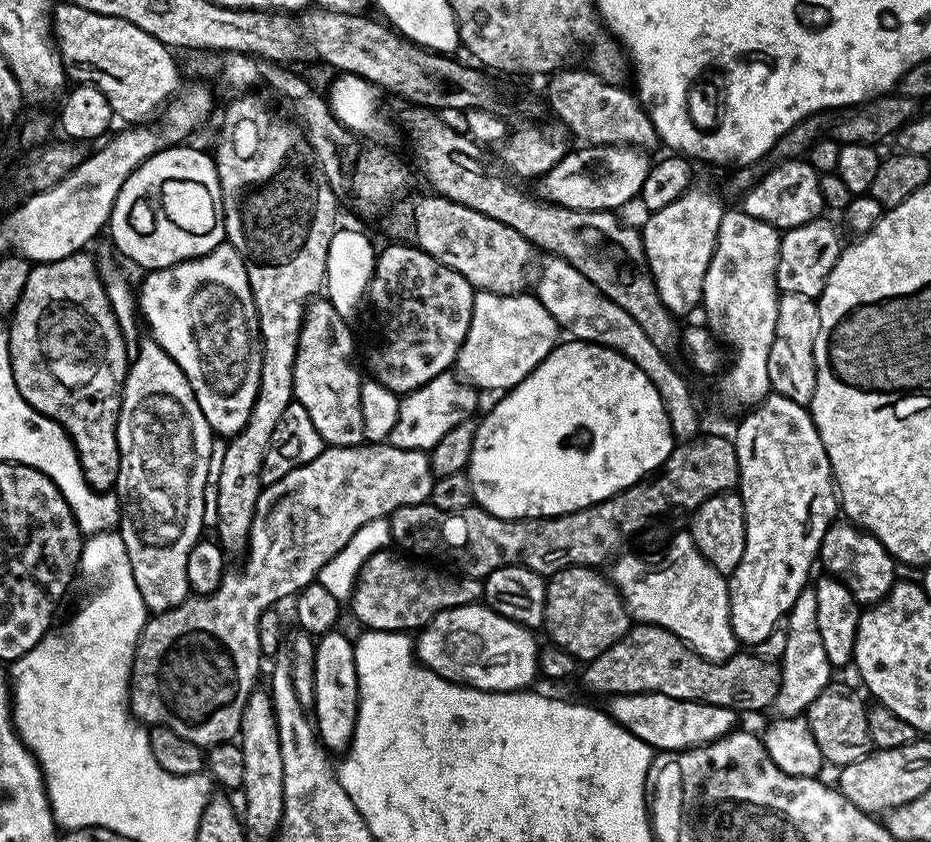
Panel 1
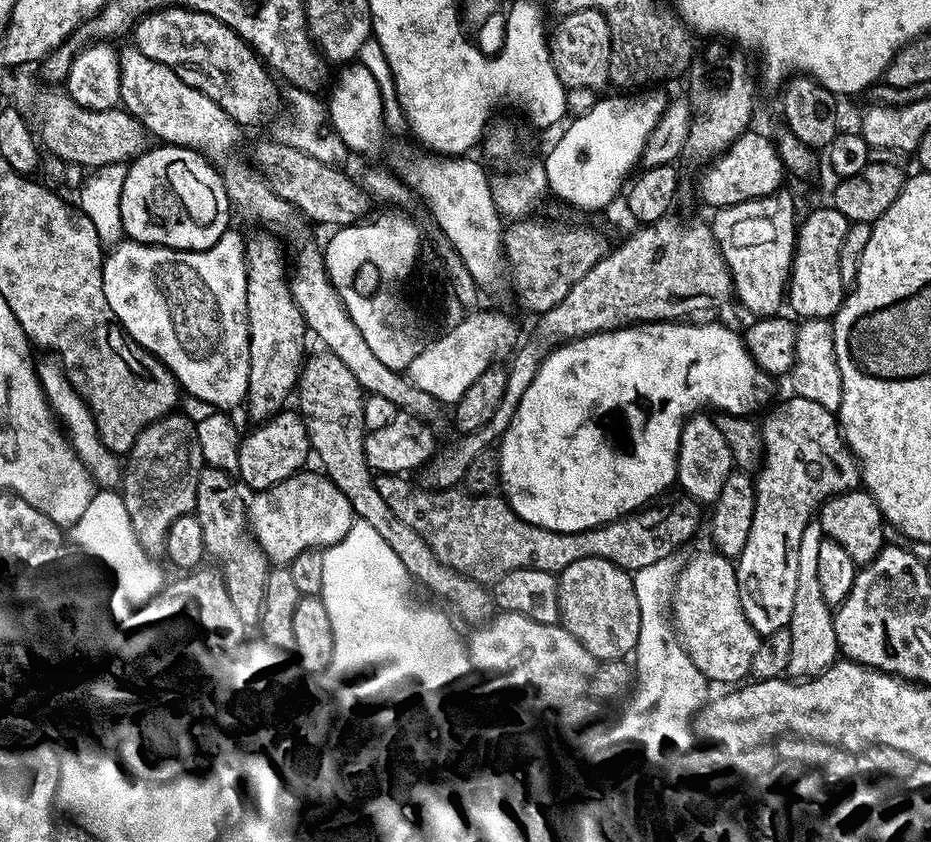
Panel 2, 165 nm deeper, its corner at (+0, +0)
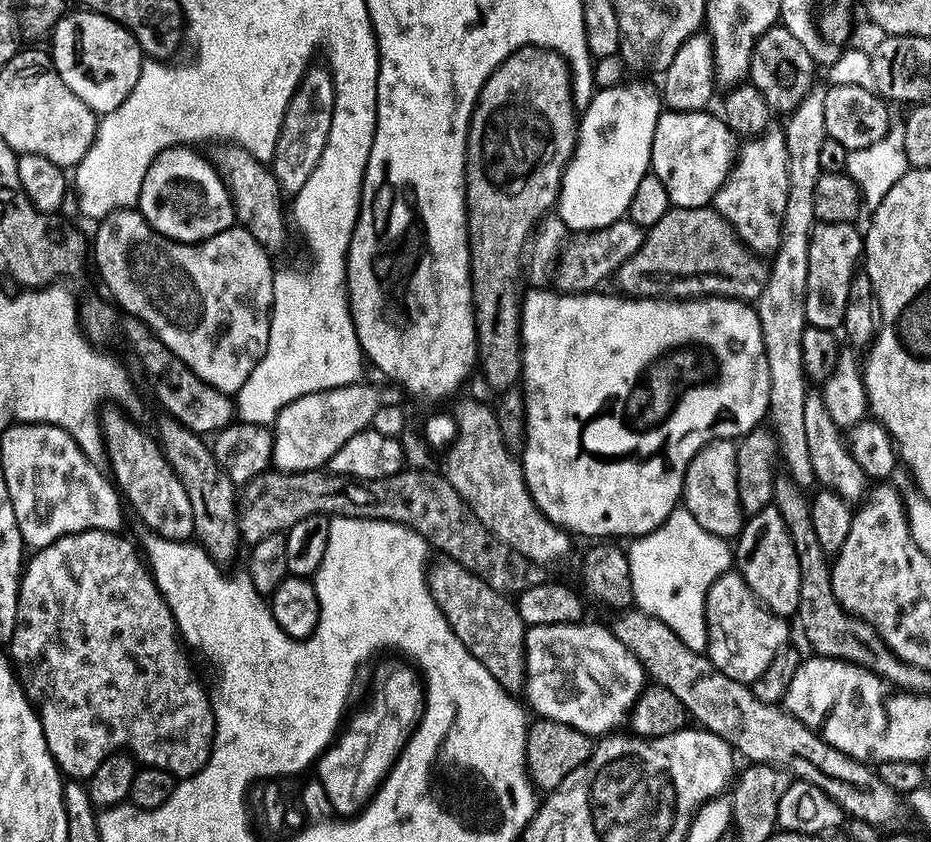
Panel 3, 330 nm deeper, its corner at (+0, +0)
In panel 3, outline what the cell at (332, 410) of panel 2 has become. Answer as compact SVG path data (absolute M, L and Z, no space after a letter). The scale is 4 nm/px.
M437 555L429 563L427 569L428 589L438 606L438 610L446 618L450 630L494 674L498 686L513 694L523 693L526 662L524 661L524 634L526 625L518 614L515 603L505 593L494 590L494 586L486 586L482 578L470 574L458 562L449 556Z

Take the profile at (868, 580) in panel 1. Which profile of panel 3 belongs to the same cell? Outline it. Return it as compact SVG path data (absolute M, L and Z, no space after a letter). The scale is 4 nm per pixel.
M809 391L804 408L804 429L806 430L806 447L810 450L810 466L816 475L815 483L821 489L838 494L849 504L856 506L863 501L870 481L864 468L854 462L854 454L850 454L845 433L830 418L830 410L826 410L826 402L819 391Z

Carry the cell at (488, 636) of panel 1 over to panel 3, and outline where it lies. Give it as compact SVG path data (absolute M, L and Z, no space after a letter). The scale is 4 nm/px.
M555 624L554 626L531 626L524 634L524 675L523 695L528 696L527 707L533 708L537 717L566 723L574 731L588 738L600 738L617 731L619 724L628 719L628 713L646 687L646 673L640 660L614 638L611 627L600 624Z

